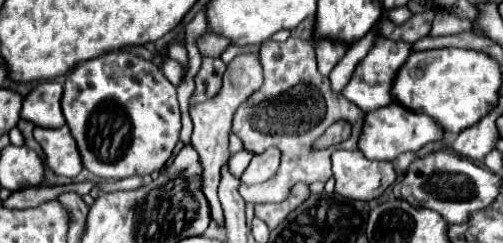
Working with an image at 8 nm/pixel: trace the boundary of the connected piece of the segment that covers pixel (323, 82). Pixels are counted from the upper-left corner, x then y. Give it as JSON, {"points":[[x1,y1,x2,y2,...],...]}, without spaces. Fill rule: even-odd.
{"points":[[289,37,287,41,277,43,269,39,261,45,259,59,263,63,265,81,233,115,233,133,243,141,245,149,255,149,255,153,263,153,269,147,281,149,281,167,267,183,251,186,241,183,239,192,247,203,281,203,295,183,327,181,331,177,331,153,335,149,357,149,365,113,341,93,331,93,329,79,317,71,311,41],[337,121,347,121,351,125,351,137,335,149,315,149,313,143]]}

